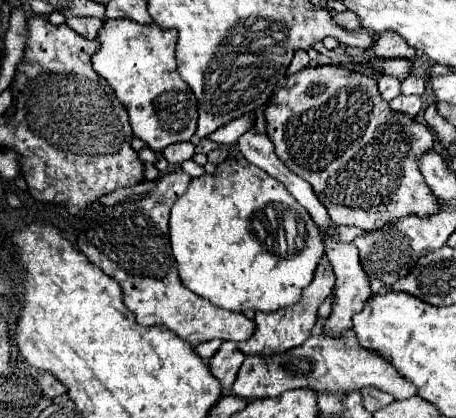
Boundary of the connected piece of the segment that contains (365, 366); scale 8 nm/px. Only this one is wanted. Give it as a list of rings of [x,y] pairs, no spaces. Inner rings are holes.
[[[347,330],[341,336],[329,336],[327,332],[321,332],[319,336],[311,336],[305,344],[273,358],[247,356],[231,388],[237,396],[247,400],[279,396],[293,388],[311,388],[327,394],[349,394],[351,390],[359,392],[361,388],[377,388],[391,394],[395,400],[407,400],[409,396],[417,394],[413,384],[409,384],[409,380],[405,380],[385,358],[377,356],[377,352],[361,348],[353,330]]]

